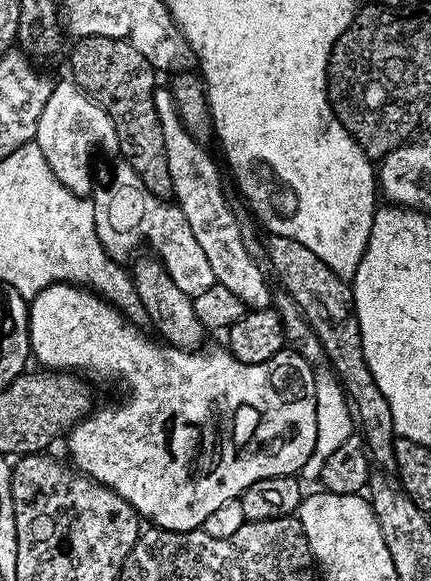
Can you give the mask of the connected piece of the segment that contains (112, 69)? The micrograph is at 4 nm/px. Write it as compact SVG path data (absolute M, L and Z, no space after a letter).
M83 36L73 41L74 49L70 52L70 72L75 84L99 104L115 124L118 135L121 159L130 163L132 170L144 182L146 189L152 194L166 198L172 193L172 174L168 172L168 154L164 150L164 134L160 130L160 118L154 105L154 89L156 87L156 70L127 40L120 38L104 38L103 36Z

